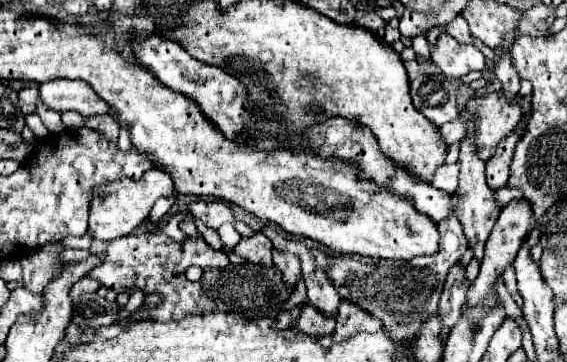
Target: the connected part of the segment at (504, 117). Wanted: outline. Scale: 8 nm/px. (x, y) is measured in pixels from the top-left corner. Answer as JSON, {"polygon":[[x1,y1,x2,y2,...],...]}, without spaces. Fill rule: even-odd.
{"polygon":[[500,92,474,98,474,110,478,110,478,156,482,160,488,160,502,136,510,134,516,128,522,112,516,102,508,104]]}

